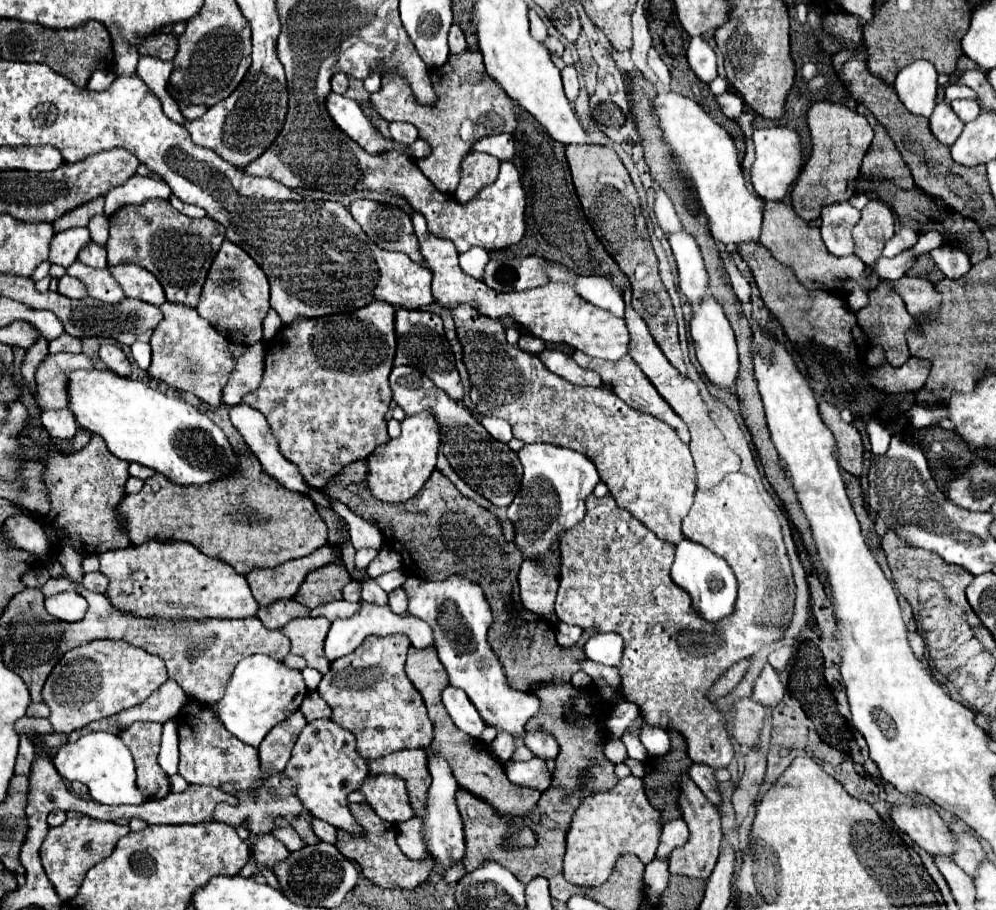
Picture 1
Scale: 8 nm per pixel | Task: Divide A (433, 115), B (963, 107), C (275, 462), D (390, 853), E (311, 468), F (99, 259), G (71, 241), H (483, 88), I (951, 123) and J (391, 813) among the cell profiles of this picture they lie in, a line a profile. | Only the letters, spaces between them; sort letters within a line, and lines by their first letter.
A H
B
C
D
E
F
G
I
J

